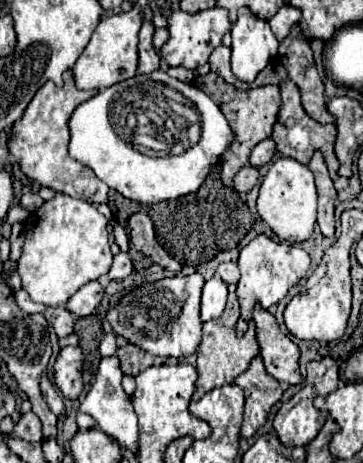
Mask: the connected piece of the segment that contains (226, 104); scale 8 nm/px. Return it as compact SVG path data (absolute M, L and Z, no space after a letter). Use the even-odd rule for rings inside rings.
M209 73L207 77L203 77L203 83L199 85L223 111L223 115L227 117L227 121L231 123L233 131L235 131L235 143L229 147L229 151L225 151L225 155L221 157L221 181L229 187L233 183L235 173L245 167L249 163L249 153L251 149L261 143L263 139L267 139L271 135L271 127L277 119L277 109L279 109L279 87L273 85L265 85L265 87L257 87L251 91L235 91L235 87L227 85L219 75ZM227 111L251 111L249 115L237 115L237 113L227 113Z

